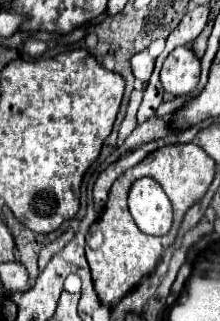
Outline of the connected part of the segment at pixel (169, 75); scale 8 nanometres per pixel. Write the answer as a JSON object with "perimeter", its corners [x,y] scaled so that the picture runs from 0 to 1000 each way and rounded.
{"perimeter":[[[800,146],[736,202],[727,252],[745,277],[800,302],[855,296],[909,252],[909,184],[864,146]]]}

